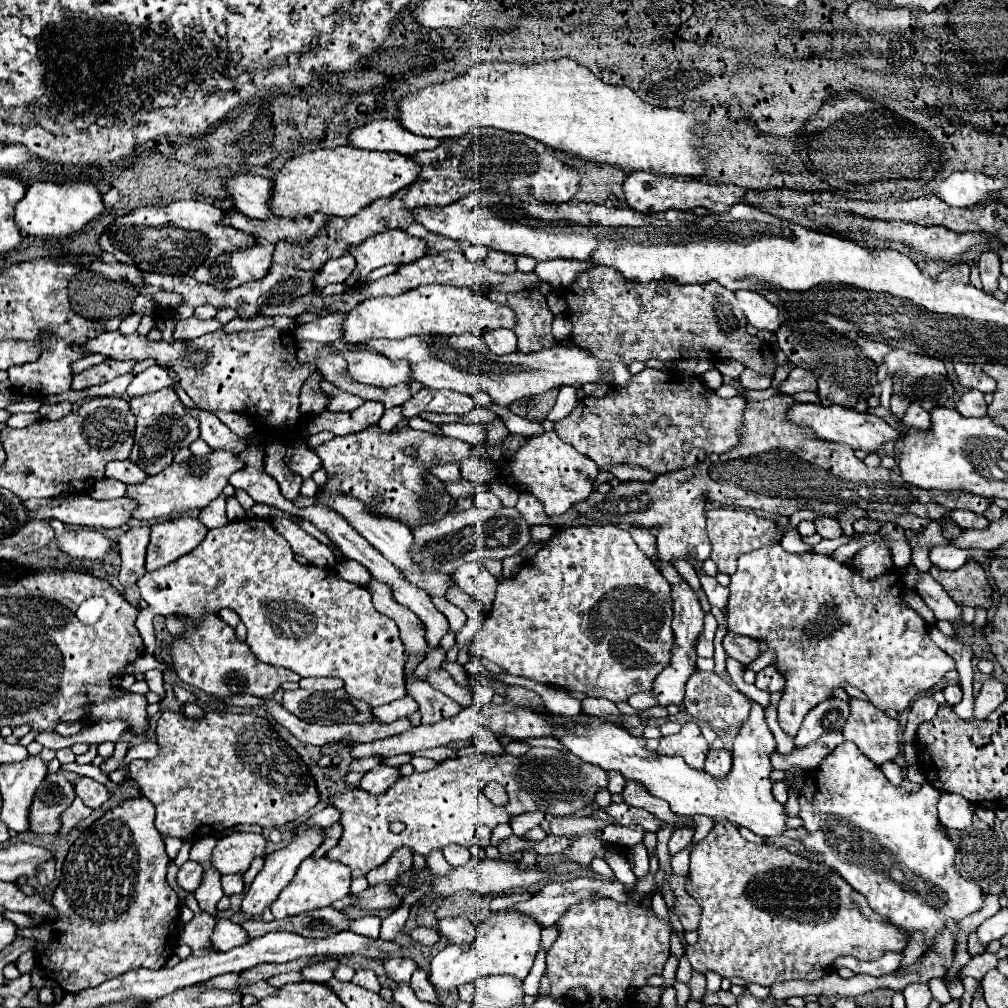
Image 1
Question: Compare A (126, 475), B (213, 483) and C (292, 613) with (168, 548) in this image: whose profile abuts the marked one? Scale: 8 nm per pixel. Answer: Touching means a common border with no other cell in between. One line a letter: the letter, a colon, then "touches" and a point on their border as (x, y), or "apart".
A: apart
B: touches (177, 515)
C: touches (180, 557)

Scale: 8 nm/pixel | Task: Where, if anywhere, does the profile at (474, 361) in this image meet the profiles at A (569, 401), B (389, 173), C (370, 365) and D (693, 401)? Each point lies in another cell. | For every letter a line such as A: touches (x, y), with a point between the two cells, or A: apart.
A: touches (570, 385)
B: apart
C: touches (392, 359)
D: touches (622, 386)

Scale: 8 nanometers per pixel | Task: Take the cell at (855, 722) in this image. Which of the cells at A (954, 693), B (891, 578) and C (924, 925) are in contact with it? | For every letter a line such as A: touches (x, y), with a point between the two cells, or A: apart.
A: apart
B: touches (875, 705)
C: touches (862, 752)

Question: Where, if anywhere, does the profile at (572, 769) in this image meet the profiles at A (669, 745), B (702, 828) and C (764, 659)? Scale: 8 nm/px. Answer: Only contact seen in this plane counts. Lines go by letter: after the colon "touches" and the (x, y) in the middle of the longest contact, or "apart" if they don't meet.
A: apart
B: apart
C: apart

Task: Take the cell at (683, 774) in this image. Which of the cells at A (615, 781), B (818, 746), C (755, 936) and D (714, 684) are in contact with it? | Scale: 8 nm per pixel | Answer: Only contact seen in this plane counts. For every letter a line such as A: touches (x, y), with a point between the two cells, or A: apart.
A: touches (618, 771)
B: touches (770, 760)
C: touches (728, 821)
D: touches (747, 717)

